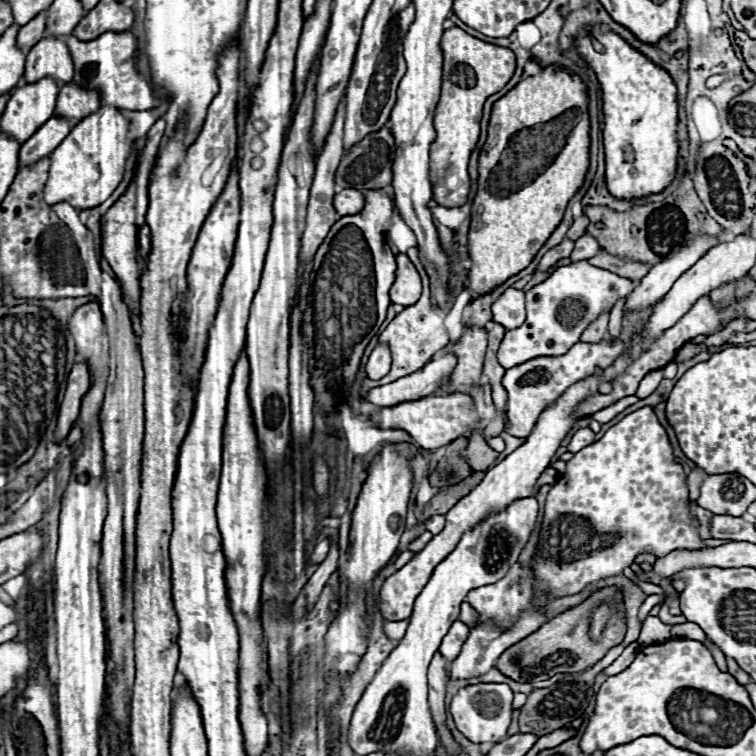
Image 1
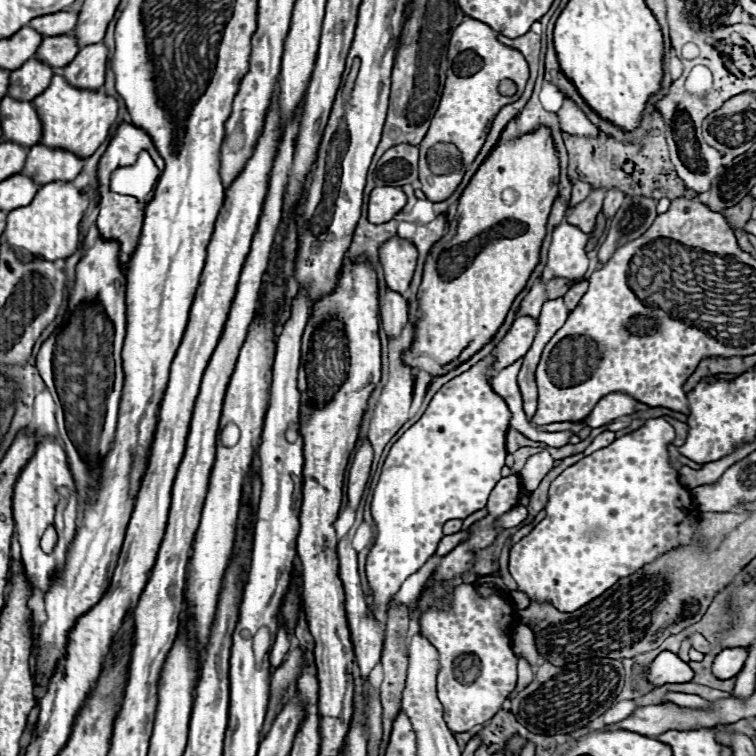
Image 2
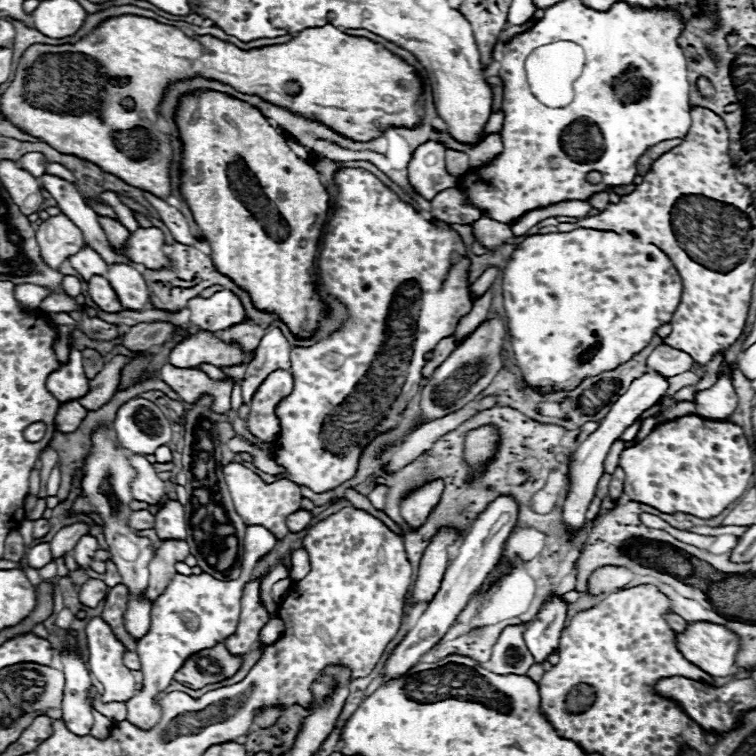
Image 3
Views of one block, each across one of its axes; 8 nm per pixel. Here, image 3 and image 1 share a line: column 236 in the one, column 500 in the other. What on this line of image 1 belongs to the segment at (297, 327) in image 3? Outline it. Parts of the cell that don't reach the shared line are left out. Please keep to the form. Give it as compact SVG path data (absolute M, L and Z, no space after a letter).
M562 66L544 68L538 76L518 82L514 90L494 104L488 138L478 158L478 192L472 200L472 218L466 234L472 268L466 272L464 288L470 290L472 298L492 292L532 262L554 228L562 222L568 200L584 182L584 174L588 170L588 148L590 120L586 86L574 72Z

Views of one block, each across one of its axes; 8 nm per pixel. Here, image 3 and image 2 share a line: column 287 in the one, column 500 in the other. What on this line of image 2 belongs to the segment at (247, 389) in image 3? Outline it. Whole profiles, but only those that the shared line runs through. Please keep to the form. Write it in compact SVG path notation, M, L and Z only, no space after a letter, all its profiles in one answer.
M536 318L514 320L512 328L492 350L492 356L494 356L492 370L502 370L502 368L506 368L506 364L520 360L528 352L530 344L534 340L534 334L536 334Z

